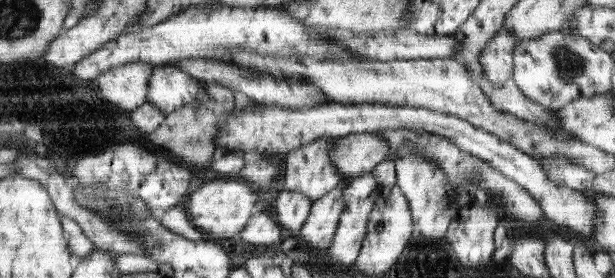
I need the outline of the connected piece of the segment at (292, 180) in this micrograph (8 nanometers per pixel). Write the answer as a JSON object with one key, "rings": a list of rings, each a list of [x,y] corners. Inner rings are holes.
{"rings":[[[323,136],[287,154],[284,160],[284,190],[299,192],[311,198],[314,203],[323,194],[336,188],[344,179],[333,166],[329,154],[329,149],[331,145],[335,145],[335,141],[337,138]]]}

